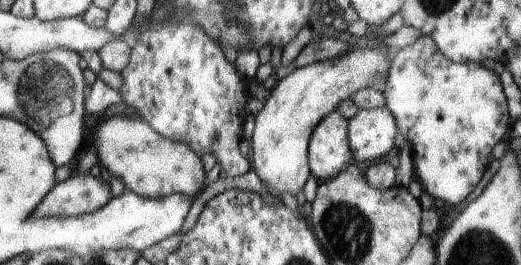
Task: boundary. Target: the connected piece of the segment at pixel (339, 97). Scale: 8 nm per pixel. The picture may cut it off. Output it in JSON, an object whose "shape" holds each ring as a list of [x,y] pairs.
{"shape":[[[361,41],[358,47],[350,46],[349,51],[343,57],[295,68],[276,83],[269,92],[263,108],[257,113],[254,132],[249,137],[252,142],[249,162],[263,184],[277,189],[279,193],[289,193],[289,195],[297,195],[301,189],[304,189],[307,179],[312,174],[309,167],[309,140],[313,135],[313,129],[319,125],[321,119],[325,119],[327,115],[337,111],[341,101],[353,97],[355,91],[370,87],[383,93],[387,87],[387,75],[389,75],[391,61],[393,61],[393,50],[394,48],[388,46],[385,51],[378,48],[372,49],[366,47],[364,41]]]}

